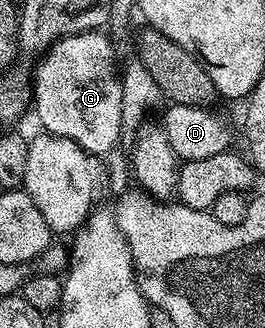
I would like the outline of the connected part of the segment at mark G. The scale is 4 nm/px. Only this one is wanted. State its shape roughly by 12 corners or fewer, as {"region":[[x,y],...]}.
{"region":[[74,31],[40,54],[41,129],[106,155],[123,134],[114,42]]}

